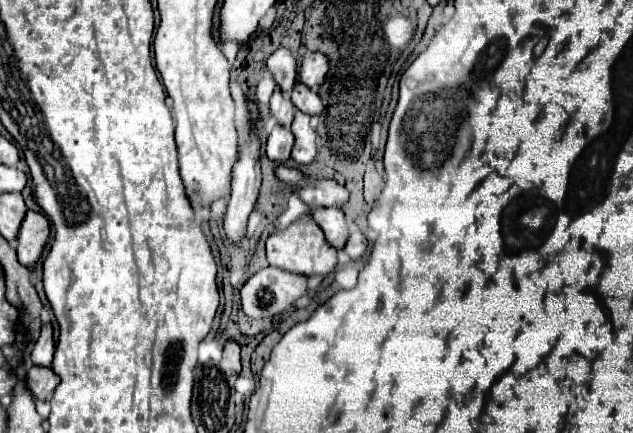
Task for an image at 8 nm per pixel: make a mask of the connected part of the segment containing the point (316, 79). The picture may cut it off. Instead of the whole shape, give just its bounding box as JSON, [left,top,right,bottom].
[298,52,328,86]

